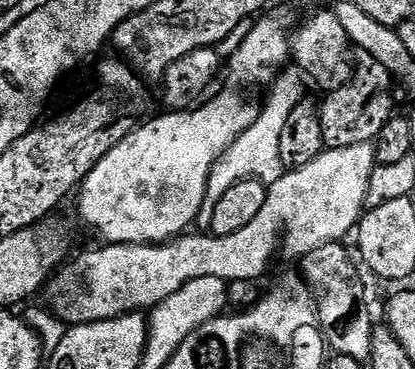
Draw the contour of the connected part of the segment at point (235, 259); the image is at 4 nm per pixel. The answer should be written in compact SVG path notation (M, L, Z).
M373 143L323 150L316 159L308 162L308 166L283 171L282 177L275 184L269 185L264 207L260 214L256 214L256 218L252 218L252 222L248 222L248 226L244 226L244 230L236 230L236 234L227 236L183 234L177 240L167 240L165 244L106 244L83 256L75 255L49 281L50 304L60 319L67 320L65 323L73 326L116 318L126 312L152 309L164 302L164 298L176 294L180 286L196 278L220 278L227 282L261 281L261 276L270 268L270 259L277 254L278 247L282 244L282 236L286 236L287 254L295 258L307 256L312 250L325 244L345 241L345 236L355 231L358 221L364 215L368 182L375 167Z

